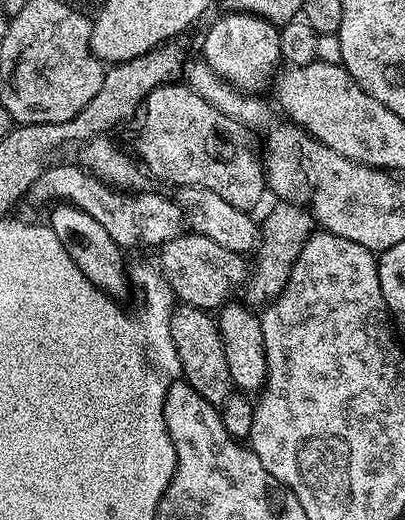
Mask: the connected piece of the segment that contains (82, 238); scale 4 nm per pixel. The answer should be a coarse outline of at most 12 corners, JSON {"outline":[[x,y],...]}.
{"outline":[[59,202],[49,226],[100,292],[129,288],[124,249],[105,226]]}

